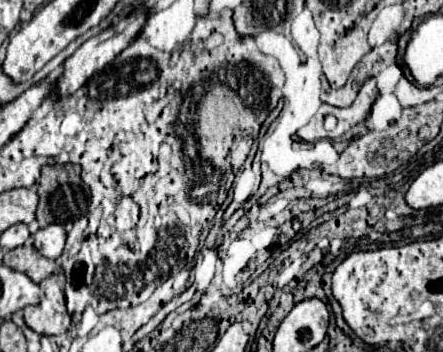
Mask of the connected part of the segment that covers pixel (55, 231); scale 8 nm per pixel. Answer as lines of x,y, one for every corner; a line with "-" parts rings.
48,225
44,229
38,229
34,235
34,247
40,255
48,259
58,259
64,251
64,241
66,241
66,231
62,225

